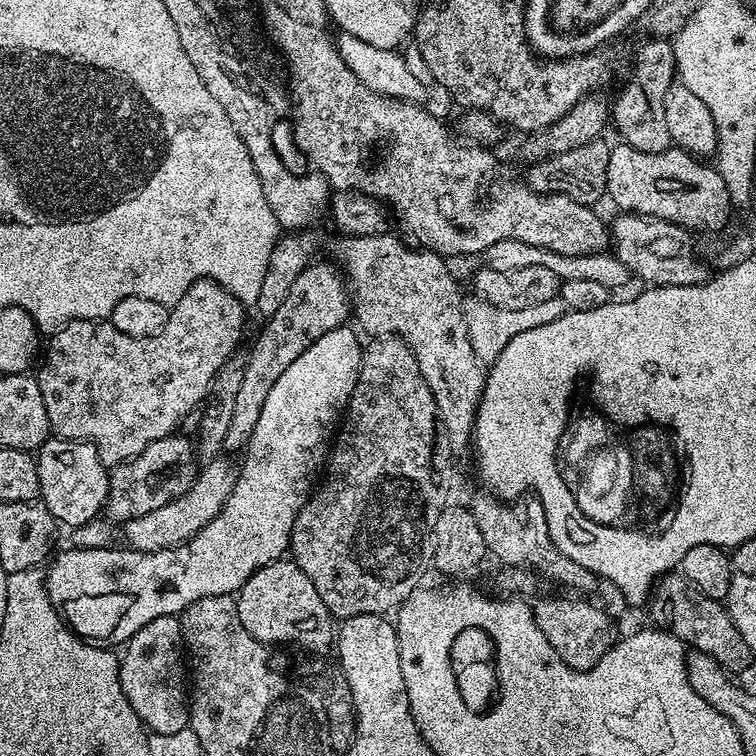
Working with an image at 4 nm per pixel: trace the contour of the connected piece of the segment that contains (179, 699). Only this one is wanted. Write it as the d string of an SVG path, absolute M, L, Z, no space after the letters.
M174 616L146 622L146 626L142 626L142 630L138 630L138 634L123 645L120 656L122 690L149 733L174 734L189 727L190 692L186 687L186 656L183 648L184 635L179 619Z

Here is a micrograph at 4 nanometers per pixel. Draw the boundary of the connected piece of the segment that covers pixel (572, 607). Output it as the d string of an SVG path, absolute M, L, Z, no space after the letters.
M548 596L545 600L535 601L532 613L538 622L538 630L546 634L546 642L554 646L556 653L571 668L593 668L602 658L602 654L609 652L616 644L616 628L612 625L611 618L598 605L588 601L591 599L564 596Z

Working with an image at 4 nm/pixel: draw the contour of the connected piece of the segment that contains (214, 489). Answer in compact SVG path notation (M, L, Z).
M221 454L207 461L197 471L196 481L174 502L166 502L158 510L150 510L150 514L142 514L142 518L134 518L123 525L124 536L129 545L140 552L155 552L158 548L173 548L185 544L194 534L202 531L226 506L226 498L234 490L234 482L238 471L237 461Z

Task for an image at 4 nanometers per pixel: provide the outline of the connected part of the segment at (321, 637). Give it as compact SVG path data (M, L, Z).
M281 558L250 574L248 581L234 596L238 618L242 618L242 626L246 626L246 630L250 630L250 634L263 644L297 644L308 652L324 652L334 644L334 624L333 628L331 624L334 617L326 602L318 598L312 576L300 567L291 558Z

